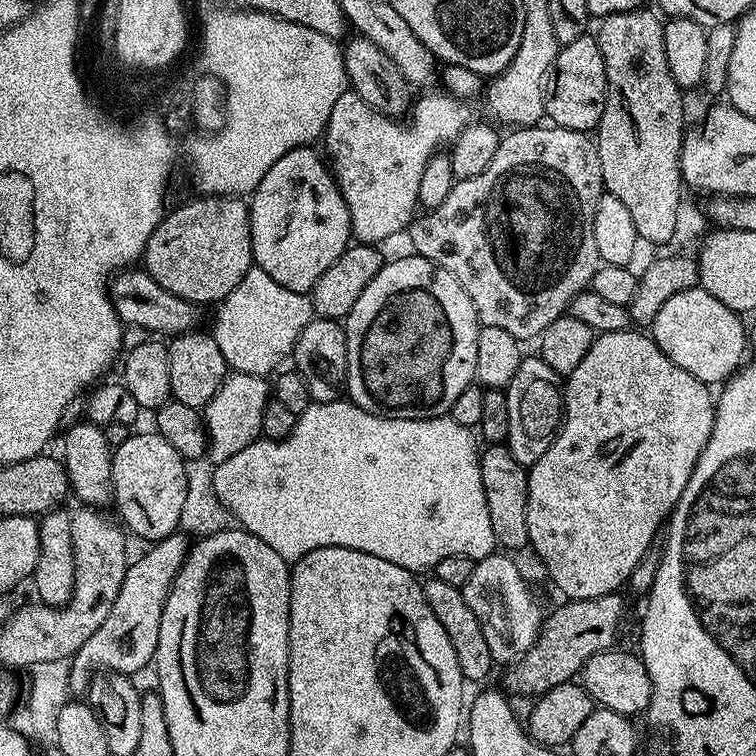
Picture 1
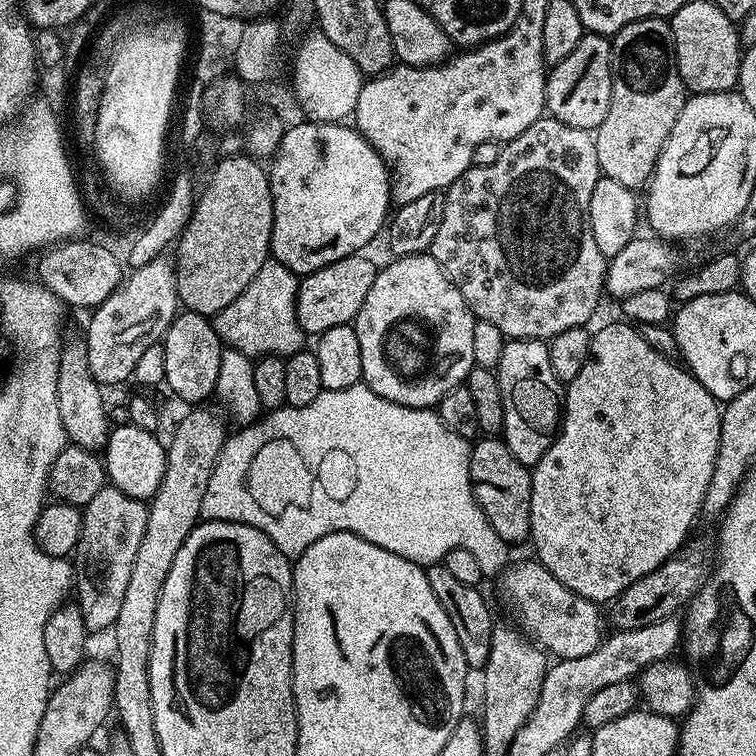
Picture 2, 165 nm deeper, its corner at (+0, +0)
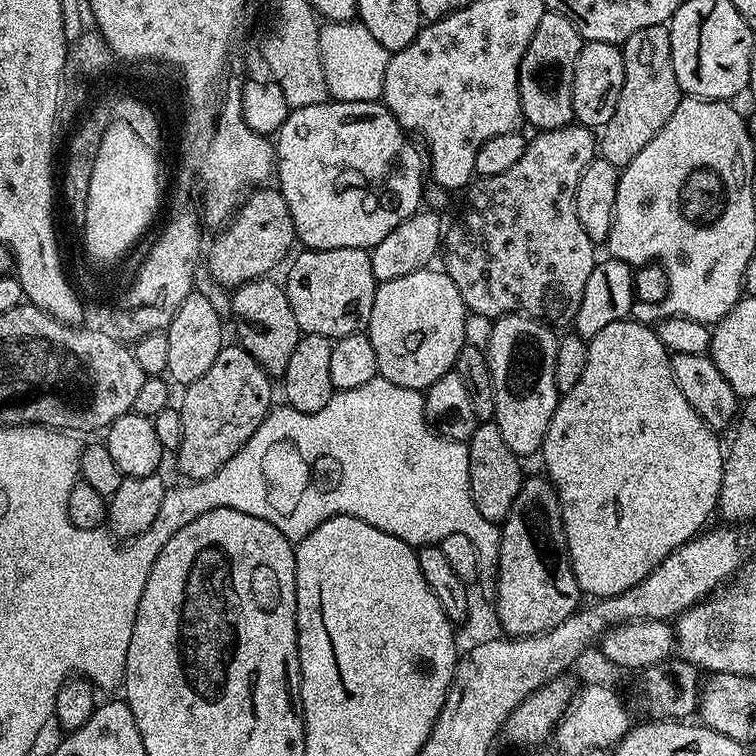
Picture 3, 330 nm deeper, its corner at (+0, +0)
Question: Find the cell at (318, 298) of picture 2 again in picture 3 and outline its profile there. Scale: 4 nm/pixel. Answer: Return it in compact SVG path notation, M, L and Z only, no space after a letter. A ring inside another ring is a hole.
M314 248L298 252L287 265L288 281L283 281L282 287L290 302L290 310L294 310L294 322L298 322L301 333L306 336L324 336L335 342L367 329L378 283L374 278L371 251L367 248Z

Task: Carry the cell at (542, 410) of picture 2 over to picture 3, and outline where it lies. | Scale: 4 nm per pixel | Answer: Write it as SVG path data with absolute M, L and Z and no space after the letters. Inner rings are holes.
M501 316L492 325L490 342L486 349L496 415L494 422L506 438L506 446L515 456L527 458L544 447L546 430L558 403L554 382L554 358L557 333L549 325L533 320L531 316Z

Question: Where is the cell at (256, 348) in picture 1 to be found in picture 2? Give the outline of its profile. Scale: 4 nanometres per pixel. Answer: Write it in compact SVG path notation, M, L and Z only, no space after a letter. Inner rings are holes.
M269 258L262 264L254 279L225 310L213 317L216 333L231 349L248 357L274 355L287 358L303 349L306 334L297 318L296 298L299 277L277 260Z

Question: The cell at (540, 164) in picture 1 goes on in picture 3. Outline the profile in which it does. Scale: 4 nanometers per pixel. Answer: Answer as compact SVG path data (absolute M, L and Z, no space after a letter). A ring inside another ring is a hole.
M575 122L554 130L537 131L535 135L536 137L531 137L528 140L522 158L518 158L518 162L514 162L514 166L510 166L510 170L505 170L503 174L481 176L467 189L467 192L469 191L468 197L464 200L464 209L461 210L460 217L457 218L456 224L450 225L449 228L447 225L442 236L442 260L444 256L442 268L448 273L454 286L458 286L458 294L462 294L462 302L468 312L477 312L493 318L519 314L531 316L533 320L539 320L549 326L571 325L578 314L578 306L582 306L582 294L586 290L586 281L590 278L590 270L594 270L594 266L598 263L597 245L593 244L592 239L586 234L586 230L582 230L582 222L578 222L578 214L576 213L578 178L582 178L586 166L597 155L598 140L593 129L584 128Z

